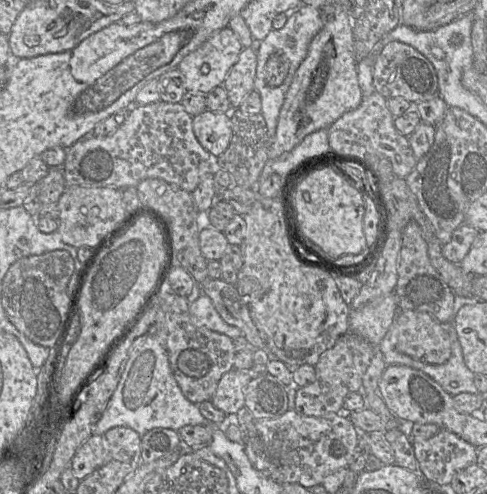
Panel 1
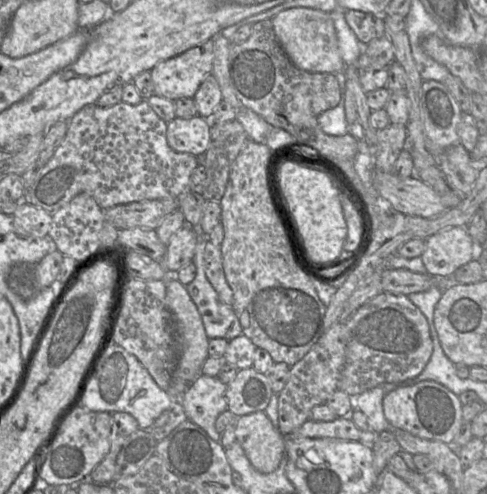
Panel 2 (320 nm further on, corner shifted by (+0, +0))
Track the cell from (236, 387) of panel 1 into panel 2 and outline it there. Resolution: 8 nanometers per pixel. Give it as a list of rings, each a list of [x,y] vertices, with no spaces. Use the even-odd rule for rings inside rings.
[[[201,374],[179,399],[187,418],[203,428],[217,443],[221,442],[222,434],[216,430],[215,422],[228,409],[226,389],[227,385],[217,377]]]

